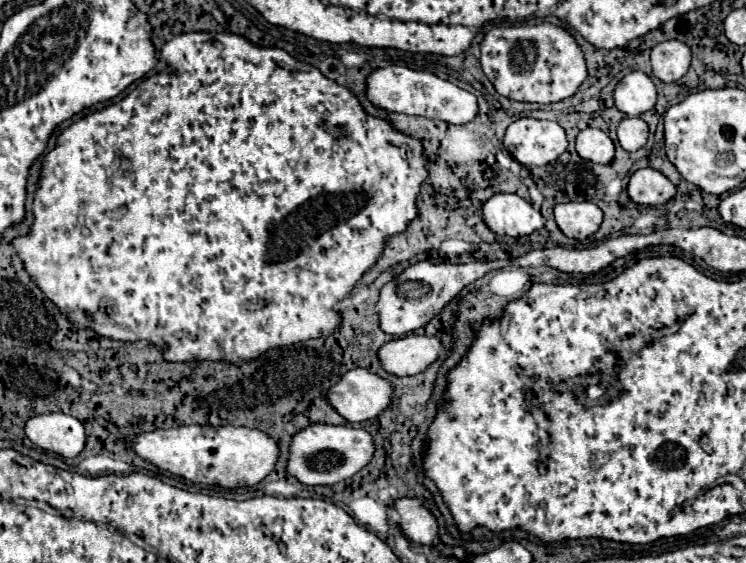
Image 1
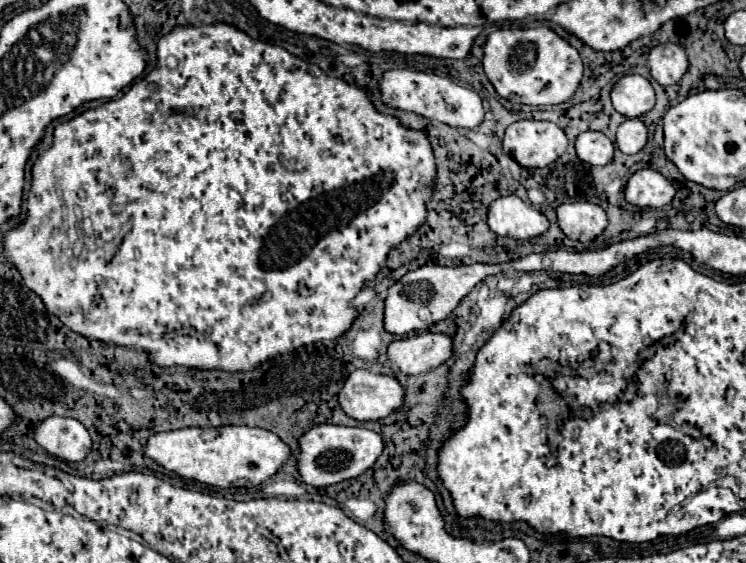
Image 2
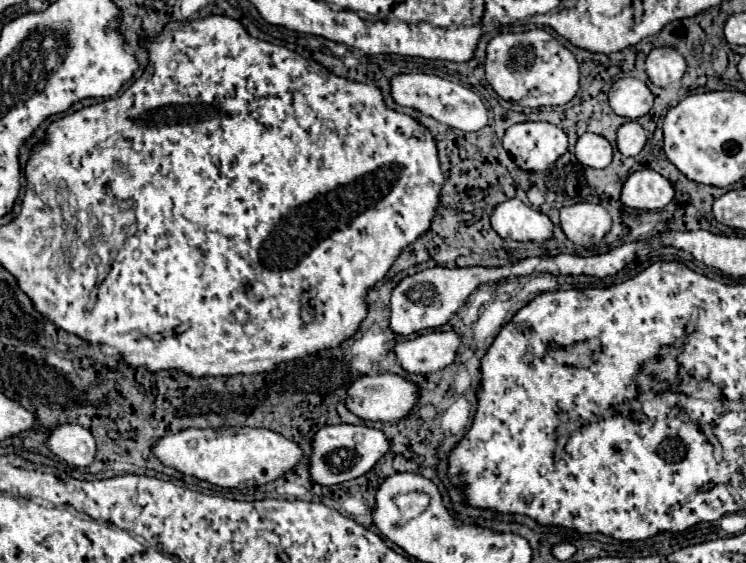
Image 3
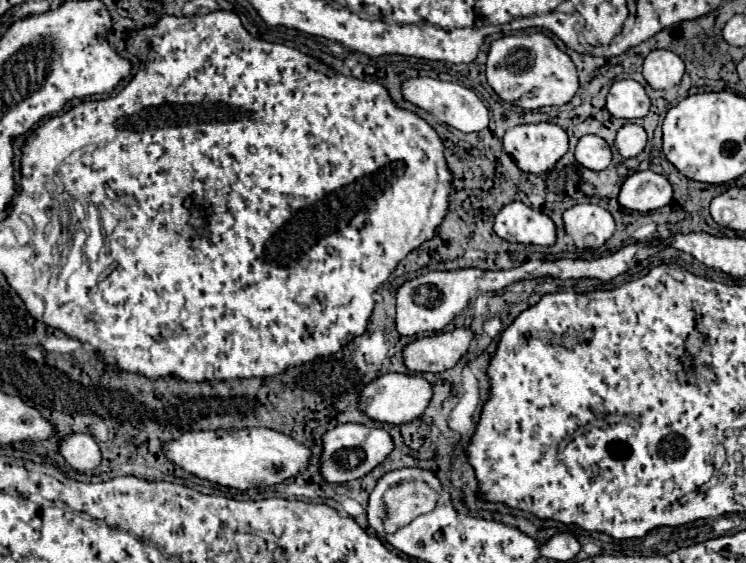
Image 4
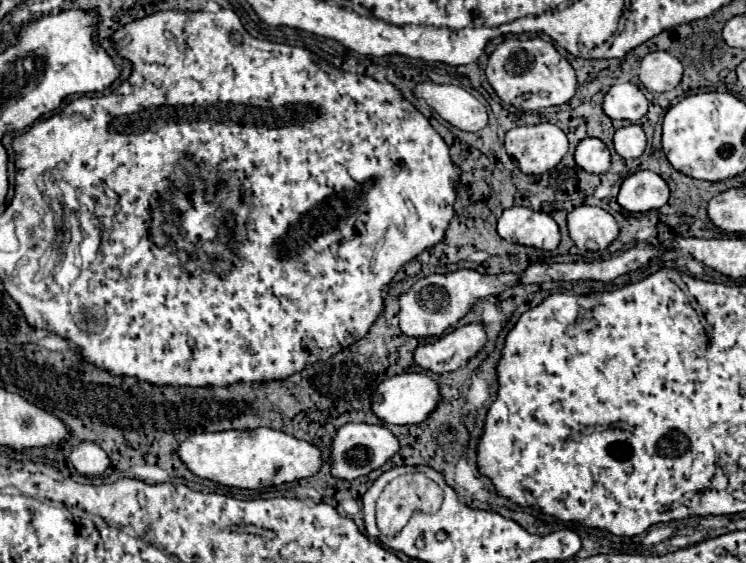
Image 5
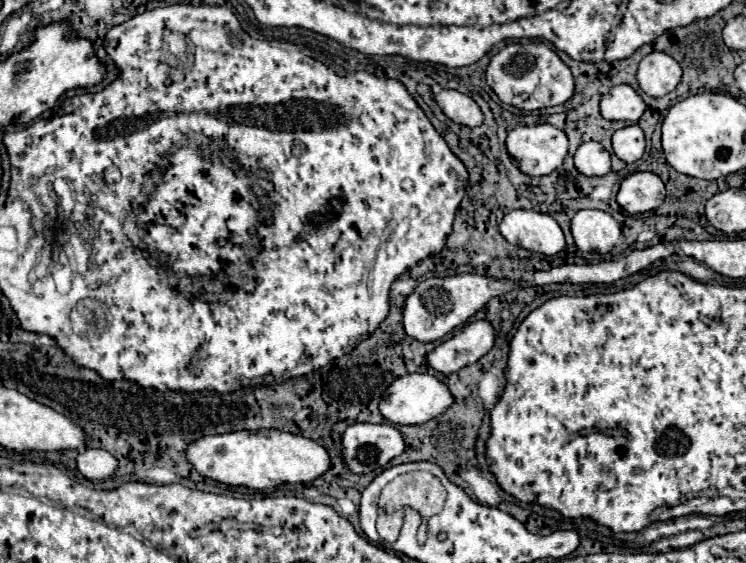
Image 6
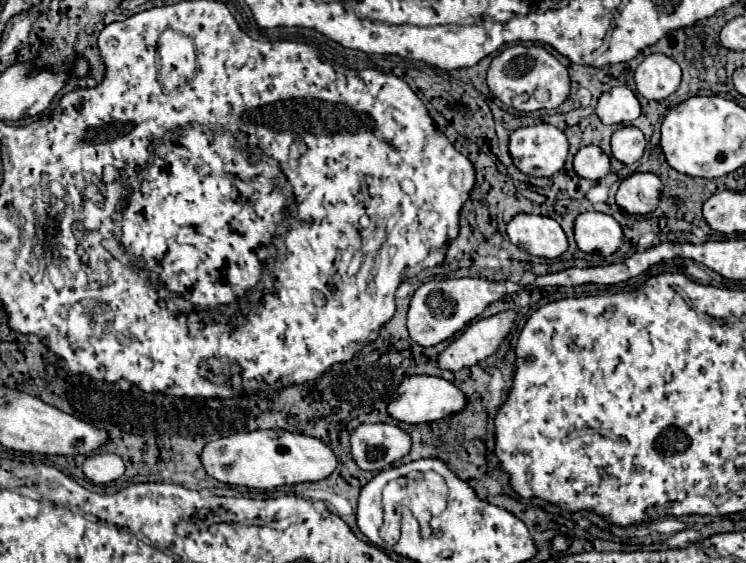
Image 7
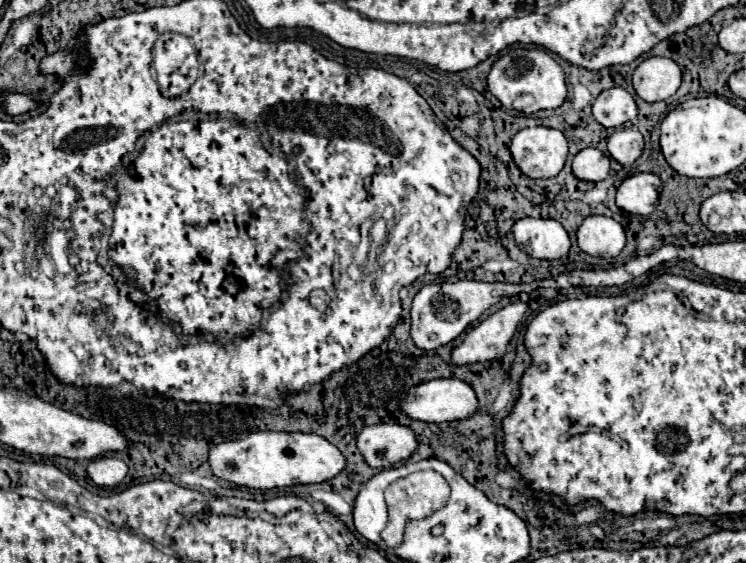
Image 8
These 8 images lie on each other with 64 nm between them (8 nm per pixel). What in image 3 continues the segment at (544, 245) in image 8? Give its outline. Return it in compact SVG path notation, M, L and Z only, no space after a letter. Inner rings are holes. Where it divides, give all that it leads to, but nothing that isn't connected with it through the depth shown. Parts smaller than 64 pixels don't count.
M518 198L500 202L494 208L494 214L490 216L490 224L498 236L518 242L542 242L552 236L550 218Z

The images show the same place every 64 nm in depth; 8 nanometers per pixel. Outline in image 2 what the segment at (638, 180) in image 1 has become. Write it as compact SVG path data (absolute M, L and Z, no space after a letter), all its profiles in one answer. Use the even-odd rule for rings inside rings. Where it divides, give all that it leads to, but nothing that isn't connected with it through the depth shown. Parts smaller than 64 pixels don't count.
M652 168L638 170L626 184L626 200L640 208L662 208L672 202L674 186L660 172Z

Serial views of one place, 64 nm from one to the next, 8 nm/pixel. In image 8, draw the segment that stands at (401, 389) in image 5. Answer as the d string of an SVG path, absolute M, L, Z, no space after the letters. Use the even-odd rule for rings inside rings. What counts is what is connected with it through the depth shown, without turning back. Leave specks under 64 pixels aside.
M436 378L436 380L420 382L418 386L408 388L408 392L400 400L400 412L412 420L422 420L422 422L462 420L474 414L476 408L478 408L478 400L474 390L456 378Z

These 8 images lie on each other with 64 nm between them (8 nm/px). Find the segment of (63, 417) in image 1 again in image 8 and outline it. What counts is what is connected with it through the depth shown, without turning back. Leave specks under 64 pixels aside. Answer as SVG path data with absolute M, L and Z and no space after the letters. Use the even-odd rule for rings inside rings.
M102 456L102 458L92 460L88 464L86 472L94 484L110 488L110 486L116 486L124 480L128 466L118 456Z

